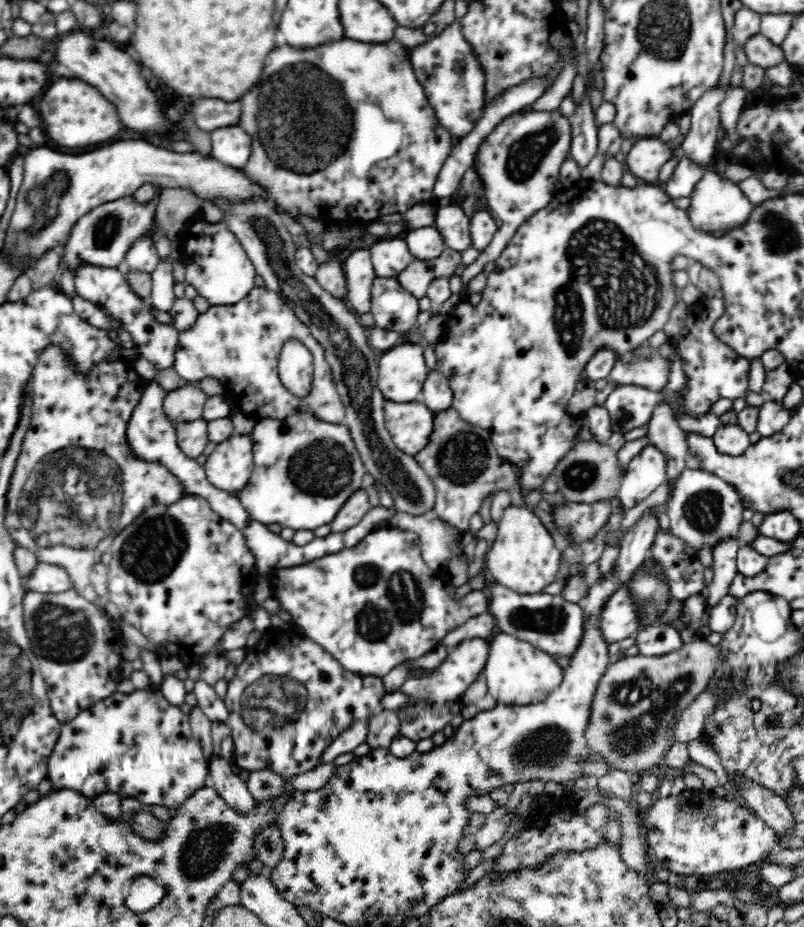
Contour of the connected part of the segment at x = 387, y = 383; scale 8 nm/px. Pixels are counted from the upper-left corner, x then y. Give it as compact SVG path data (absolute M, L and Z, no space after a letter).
M406 342L381 353L378 386L387 401L403 403L421 399L422 382L429 370L422 349Z

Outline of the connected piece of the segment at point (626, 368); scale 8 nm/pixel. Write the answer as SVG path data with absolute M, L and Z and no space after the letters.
M658 354L635 363L616 363L608 380L614 380L619 385L633 384L652 392L662 392L669 382L669 369L669 360Z

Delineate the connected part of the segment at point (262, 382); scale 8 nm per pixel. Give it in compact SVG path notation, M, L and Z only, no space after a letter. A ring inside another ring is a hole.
M264 285L255 286L237 304L212 305L205 313L198 315L192 328L178 331L173 367L178 376L190 383L198 384L206 377L217 378L231 408L238 408L250 420L259 421L264 416L284 418L298 408L307 408L318 420L332 424L345 422L345 406L339 397L322 345L292 308ZM294 339L302 342L314 359L312 388L304 398L294 396L278 376L281 348L286 341Z

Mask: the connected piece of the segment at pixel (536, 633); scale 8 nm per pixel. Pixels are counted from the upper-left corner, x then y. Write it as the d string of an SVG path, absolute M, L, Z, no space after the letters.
M498 582L486 592L489 597L488 612L495 618L497 631L528 641L552 656L570 659L577 652L583 638L582 604L568 602L560 595L514 592Z

